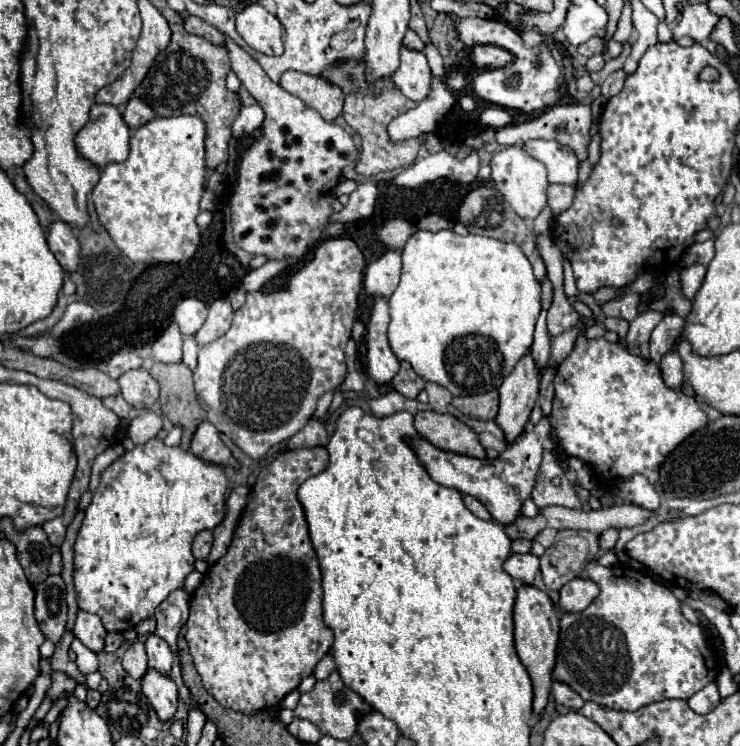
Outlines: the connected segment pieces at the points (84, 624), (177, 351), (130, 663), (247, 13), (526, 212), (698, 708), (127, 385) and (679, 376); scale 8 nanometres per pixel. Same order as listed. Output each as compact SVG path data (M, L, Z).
M79 610L73 632L75 632L75 638L79 638L89 650L93 650L93 652L101 652L103 650L107 632L105 632L105 628L101 624L101 618L97 614Z
M175 320L167 326L167 330L153 342L153 358L157 362L181 362L181 342L183 336Z
M133 642L129 646L129 650L123 656L123 668L135 680L141 680L147 674L147 670L149 670L147 654L145 654L145 646L141 642Z
M253 2L237 14L237 32L247 42L249 48L267 54L281 56L283 54L283 26L281 22L269 14L259 2Z
M509 146L503 150L497 150L491 160L491 182L495 188L503 194L503 198L509 202L509 206L521 216L521 218L537 218L537 214L547 204L547 168L531 158L523 146Z
M711 682L707 688L699 690L695 696L691 696L689 700L689 708L697 714L709 714L711 710L717 708L719 704L719 692L717 692L717 684Z
M145 368L129 370L119 378L121 394L137 410L147 410L159 398L159 382Z
M677 342L671 346L671 350L667 354L663 354L663 358L659 362L659 368L661 368L661 378L667 384L667 388L671 388L671 390L681 390L683 388L683 384L685 384L683 360L677 354Z

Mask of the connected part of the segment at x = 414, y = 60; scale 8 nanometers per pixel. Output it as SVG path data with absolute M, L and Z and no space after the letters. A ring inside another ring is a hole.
M403 48L401 66L391 80L409 100L425 100L431 94L431 68L427 64L425 54Z

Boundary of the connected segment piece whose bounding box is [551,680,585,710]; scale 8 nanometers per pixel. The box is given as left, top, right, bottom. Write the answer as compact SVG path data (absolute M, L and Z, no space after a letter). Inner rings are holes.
M553 680L553 690L551 690L551 694L553 694L553 698L559 702L559 704L563 704L563 706L567 706L567 708L571 708L571 710L579 710L585 702L583 702L583 698L573 690L573 688L569 688L567 684L563 684L563 682L559 682L559 680Z

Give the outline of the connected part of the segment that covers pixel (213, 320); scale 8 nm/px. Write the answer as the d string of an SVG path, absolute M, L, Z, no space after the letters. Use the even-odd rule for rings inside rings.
M229 298L215 300L209 308L209 316L207 316L205 324L195 334L199 346L209 344L209 342L217 340L219 336L223 336L231 328L231 322L233 322L233 308L231 308Z

